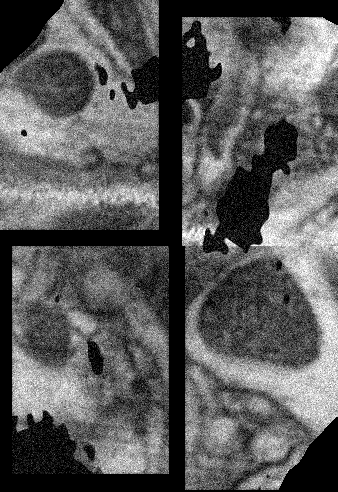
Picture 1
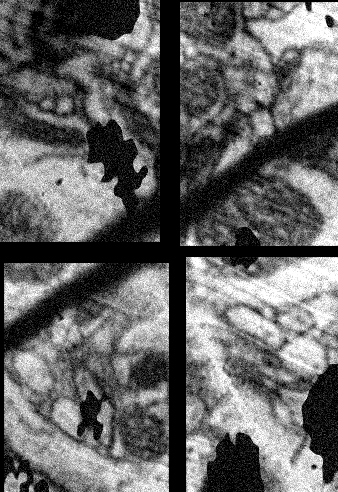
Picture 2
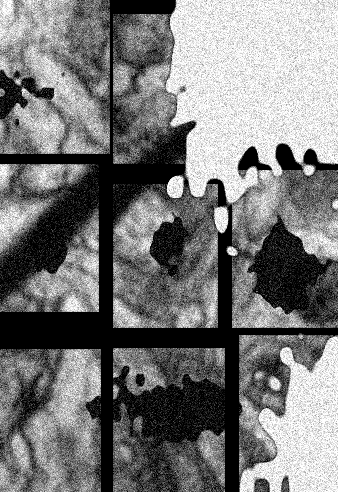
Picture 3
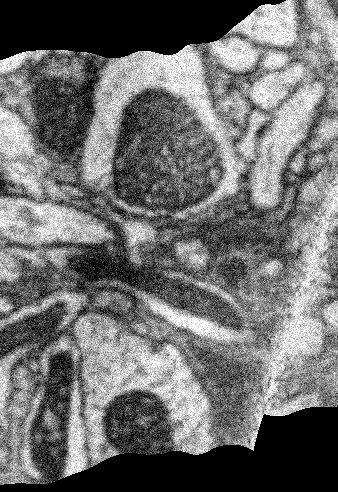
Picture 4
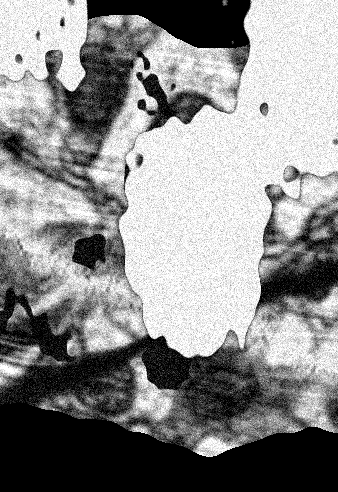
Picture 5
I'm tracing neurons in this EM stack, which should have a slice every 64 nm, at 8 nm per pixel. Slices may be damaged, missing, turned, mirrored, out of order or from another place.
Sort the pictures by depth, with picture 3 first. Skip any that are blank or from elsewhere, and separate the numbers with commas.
3, 5, 4, 1, 2

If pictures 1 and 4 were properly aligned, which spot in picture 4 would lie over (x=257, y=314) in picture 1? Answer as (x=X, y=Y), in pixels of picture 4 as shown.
(x=163, y=162)

